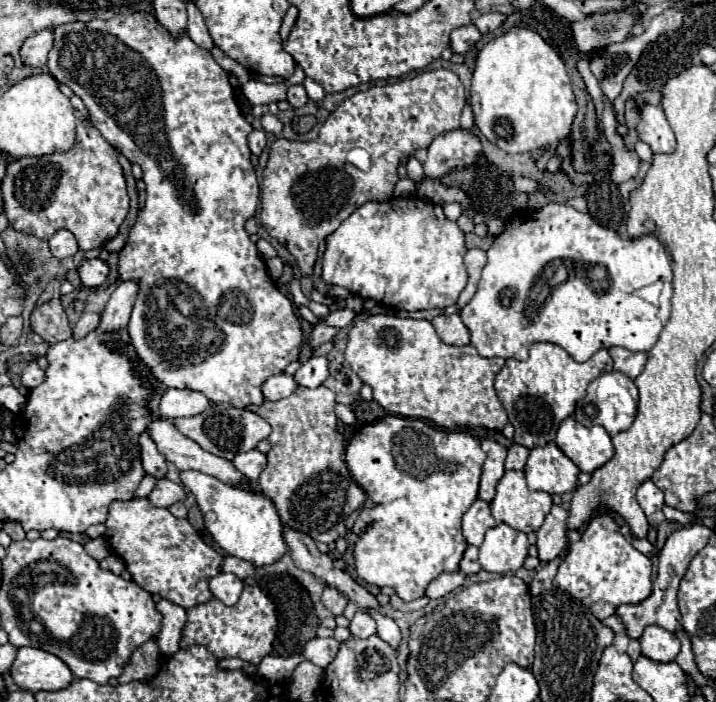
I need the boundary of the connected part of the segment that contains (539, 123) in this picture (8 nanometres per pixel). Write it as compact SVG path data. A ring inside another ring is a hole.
M512 28L510 32L490 40L476 58L476 68L472 76L470 104L474 110L478 130L498 148L508 154L516 152L534 152L542 148L556 150L560 140L572 132L572 122L578 112L576 98L572 94L570 78L566 74L564 62L552 46L548 46L534 30Z

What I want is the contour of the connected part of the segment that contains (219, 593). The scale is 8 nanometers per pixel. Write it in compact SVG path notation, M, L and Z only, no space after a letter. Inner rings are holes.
M216 574L210 582L210 592L214 598L224 602L226 606L234 606L242 594L242 580L234 574Z

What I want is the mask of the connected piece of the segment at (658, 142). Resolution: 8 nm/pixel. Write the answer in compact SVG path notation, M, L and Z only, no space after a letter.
M646 106L636 130L640 140L646 142L654 154L670 154L676 150L674 132L660 106Z

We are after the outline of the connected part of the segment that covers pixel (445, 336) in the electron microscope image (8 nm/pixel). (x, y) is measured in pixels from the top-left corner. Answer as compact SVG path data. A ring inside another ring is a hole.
M440 314L432 320L432 326L436 328L436 334L440 336L442 342L452 344L452 346L468 344L468 330L464 330L464 324L460 322L458 314L452 314L452 316Z

